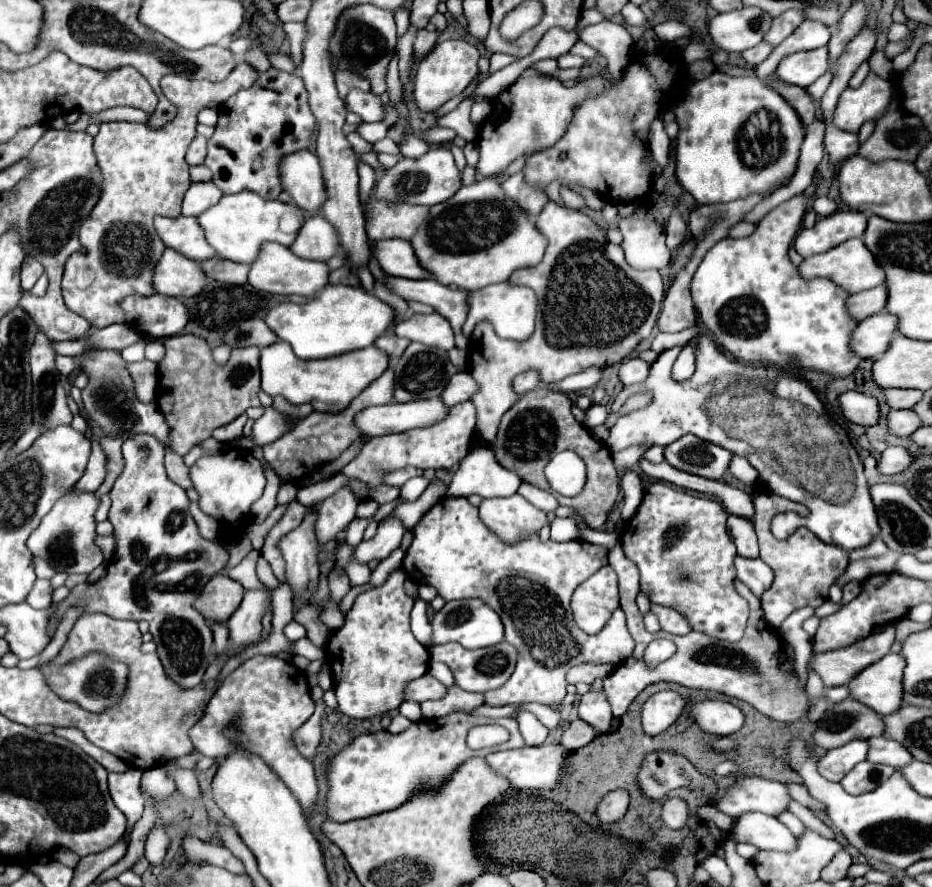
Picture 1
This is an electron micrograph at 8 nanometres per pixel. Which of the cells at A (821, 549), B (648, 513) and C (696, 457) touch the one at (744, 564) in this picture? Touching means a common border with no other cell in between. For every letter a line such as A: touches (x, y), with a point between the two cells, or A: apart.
A: touches (773, 573)
B: touches (733, 567)
C: apart

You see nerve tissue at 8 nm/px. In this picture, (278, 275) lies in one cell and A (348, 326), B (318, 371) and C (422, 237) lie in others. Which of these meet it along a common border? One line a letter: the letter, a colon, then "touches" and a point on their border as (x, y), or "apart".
A: touches (319, 291)
B: apart
C: apart

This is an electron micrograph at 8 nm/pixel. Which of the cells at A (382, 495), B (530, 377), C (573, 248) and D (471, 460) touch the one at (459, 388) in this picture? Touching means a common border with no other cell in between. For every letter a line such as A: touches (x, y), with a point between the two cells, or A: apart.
A: apart
B: apart
C: touches (473, 380)
D: apart

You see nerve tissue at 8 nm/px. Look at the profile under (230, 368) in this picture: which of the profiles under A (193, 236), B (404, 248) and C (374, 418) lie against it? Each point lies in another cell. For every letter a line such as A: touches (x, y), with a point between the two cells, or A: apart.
A: apart
B: apart
C: apart

